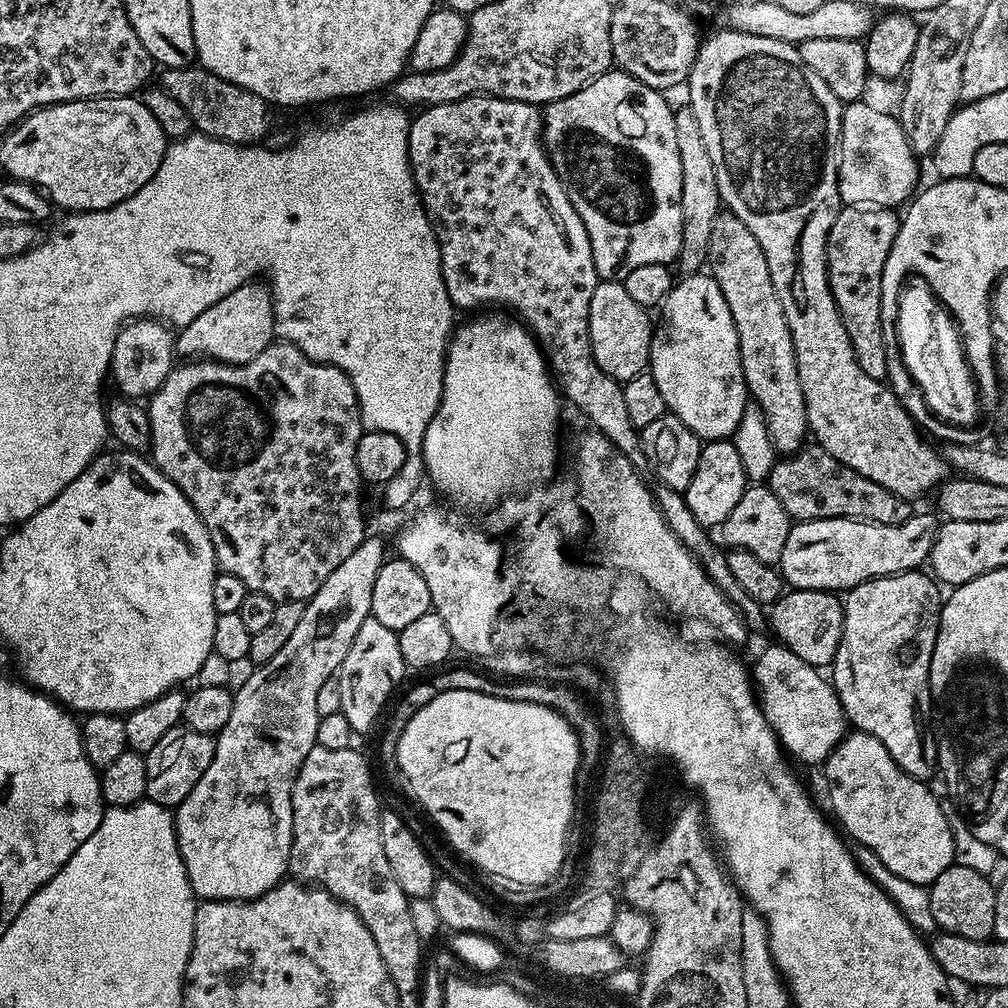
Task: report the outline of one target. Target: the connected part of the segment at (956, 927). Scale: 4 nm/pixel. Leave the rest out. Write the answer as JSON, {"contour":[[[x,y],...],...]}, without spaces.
{"contour":[[[954,862],[946,870],[942,870],[942,874],[938,874],[936,881],[928,888],[928,894],[930,911],[941,933],[971,940],[986,940],[992,936],[996,890],[987,875]]]}

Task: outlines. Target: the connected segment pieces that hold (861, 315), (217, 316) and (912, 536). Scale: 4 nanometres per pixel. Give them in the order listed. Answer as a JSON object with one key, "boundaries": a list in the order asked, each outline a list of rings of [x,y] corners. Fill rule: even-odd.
{"boundaries":[[[[844,206],[834,218],[834,226],[830,226],[828,235],[828,285],[832,291],[834,302],[840,311],[842,322],[846,326],[846,334],[850,334],[850,346],[854,346],[854,358],[858,358],[858,366],[870,374],[870,378],[887,381],[886,342],[884,335],[886,326],[882,322],[882,274],[886,262],[892,255],[894,238],[900,229],[901,217],[891,208],[875,206]]],[[[249,282],[230,290],[226,298],[214,302],[214,306],[204,308],[194,322],[179,329],[174,340],[174,348],[184,358],[207,358],[219,360],[221,364],[245,364],[268,345],[276,336],[276,323],[272,309],[272,293],[264,282]]],[[[914,514],[901,524],[870,524],[866,520],[846,518],[793,523],[786,546],[782,546],[778,571],[785,585],[793,589],[844,594],[867,580],[919,569],[923,565],[920,563],[923,560],[925,563],[932,554],[938,527],[937,517],[932,516]]]]}

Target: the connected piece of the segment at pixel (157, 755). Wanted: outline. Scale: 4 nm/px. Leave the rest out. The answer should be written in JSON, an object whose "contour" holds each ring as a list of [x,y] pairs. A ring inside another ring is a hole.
{"contour":[[[177,726],[166,730],[166,735],[144,756],[146,762],[146,797],[155,804],[174,810],[198,786],[198,778],[206,774],[206,766],[214,758],[216,742],[213,737],[198,734],[198,730],[190,730]]]}

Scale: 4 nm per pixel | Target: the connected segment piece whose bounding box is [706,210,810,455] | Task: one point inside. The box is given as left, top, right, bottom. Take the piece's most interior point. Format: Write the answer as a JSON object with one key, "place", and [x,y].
{"place":[735,260]}

